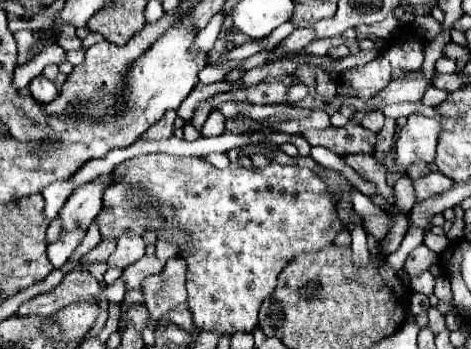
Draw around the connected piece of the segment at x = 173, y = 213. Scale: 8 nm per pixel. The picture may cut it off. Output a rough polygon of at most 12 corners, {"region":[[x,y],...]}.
{"region":[[121,162],[101,238],[187,262],[193,324],[253,332],[347,228],[309,168]]}

